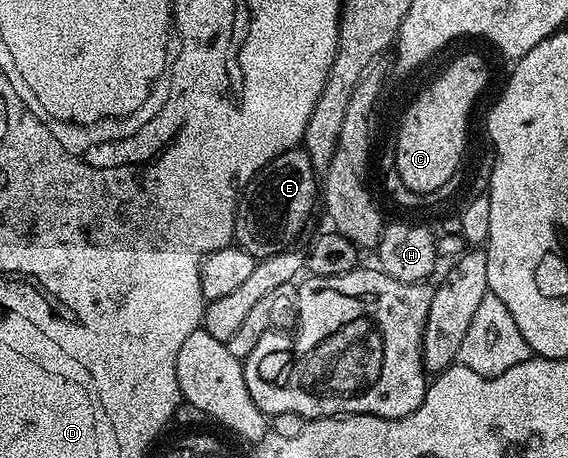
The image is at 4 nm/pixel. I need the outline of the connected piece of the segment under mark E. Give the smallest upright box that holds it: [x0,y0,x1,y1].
[235,148,318,257]

